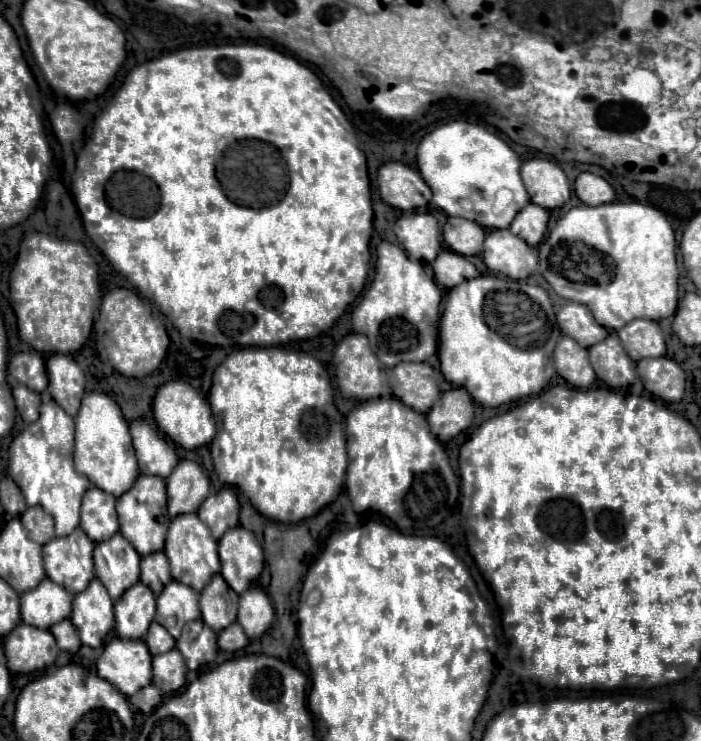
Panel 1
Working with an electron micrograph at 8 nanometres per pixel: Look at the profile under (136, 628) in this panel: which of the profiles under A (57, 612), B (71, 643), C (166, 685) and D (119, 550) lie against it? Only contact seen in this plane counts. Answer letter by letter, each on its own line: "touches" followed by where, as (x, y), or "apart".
A: apart
B: apart
C: apart
D: touches (125, 590)

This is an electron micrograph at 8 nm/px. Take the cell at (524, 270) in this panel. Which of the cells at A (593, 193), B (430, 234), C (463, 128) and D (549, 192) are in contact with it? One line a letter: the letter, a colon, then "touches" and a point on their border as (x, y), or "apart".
A: apart
B: apart
C: touches (498, 228)
D: apart

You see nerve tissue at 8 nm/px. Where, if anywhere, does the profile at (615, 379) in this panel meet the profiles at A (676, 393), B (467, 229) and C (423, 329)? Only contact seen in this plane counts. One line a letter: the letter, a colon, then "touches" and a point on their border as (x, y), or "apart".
A: touches (637, 372)
B: apart
C: apart

